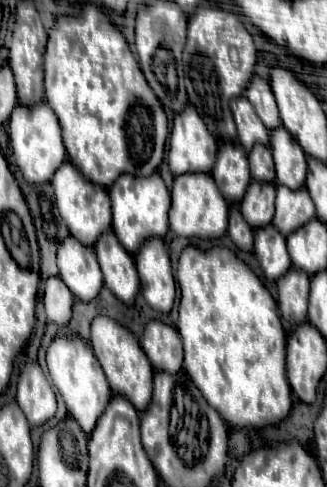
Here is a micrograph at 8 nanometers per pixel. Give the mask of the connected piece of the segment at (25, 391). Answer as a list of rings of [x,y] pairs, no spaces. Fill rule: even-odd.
[[[37,361],[21,363],[17,381],[17,403],[27,415],[31,425],[49,421],[57,411],[57,395]]]

